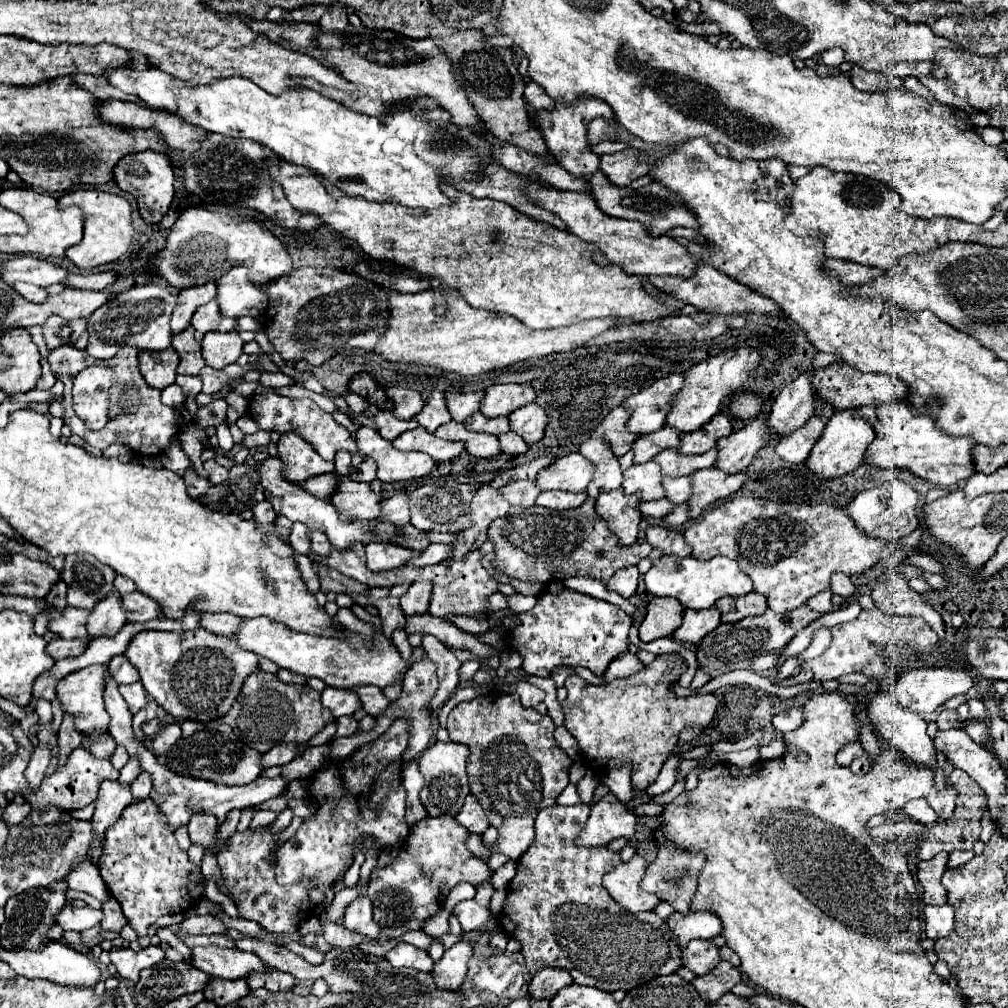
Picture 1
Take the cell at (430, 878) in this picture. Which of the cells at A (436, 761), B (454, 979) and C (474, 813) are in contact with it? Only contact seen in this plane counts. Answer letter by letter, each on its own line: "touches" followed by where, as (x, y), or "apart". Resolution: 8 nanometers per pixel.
A: touches (442, 815)
B: apart
C: touches (462, 825)

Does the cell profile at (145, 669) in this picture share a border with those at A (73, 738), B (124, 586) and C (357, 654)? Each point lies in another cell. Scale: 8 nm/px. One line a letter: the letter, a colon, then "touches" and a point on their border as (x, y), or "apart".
A: apart
B: apart
C: touches (244, 648)

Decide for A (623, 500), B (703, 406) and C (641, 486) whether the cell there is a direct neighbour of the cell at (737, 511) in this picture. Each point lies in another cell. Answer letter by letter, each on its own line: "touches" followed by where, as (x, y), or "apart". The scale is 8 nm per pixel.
A: apart
B: apart
C: apart

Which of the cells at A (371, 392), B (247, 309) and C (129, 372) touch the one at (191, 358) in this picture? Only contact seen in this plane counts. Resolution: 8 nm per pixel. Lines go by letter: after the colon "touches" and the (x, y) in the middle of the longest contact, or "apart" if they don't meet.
A: apart
B: apart
C: apart

